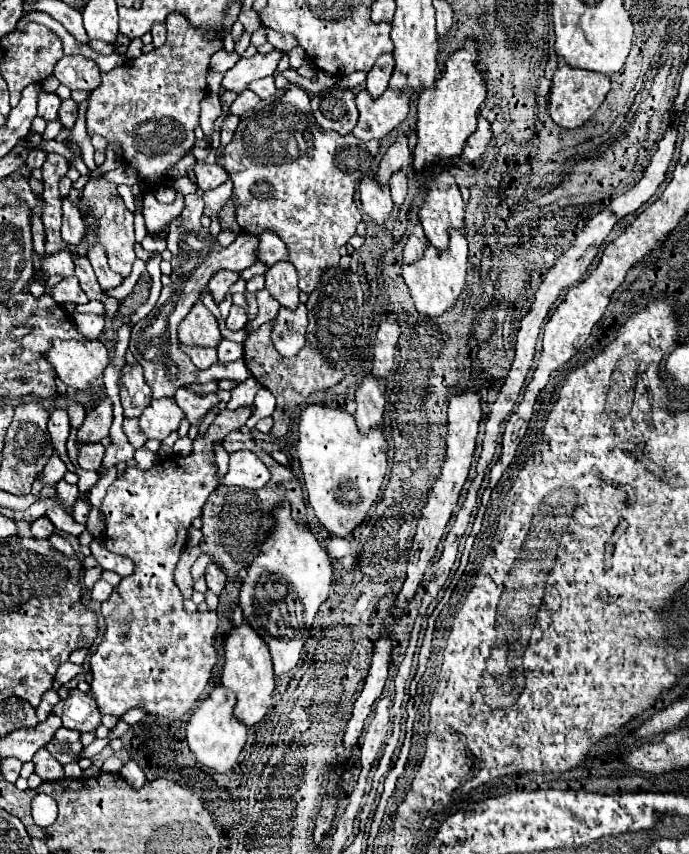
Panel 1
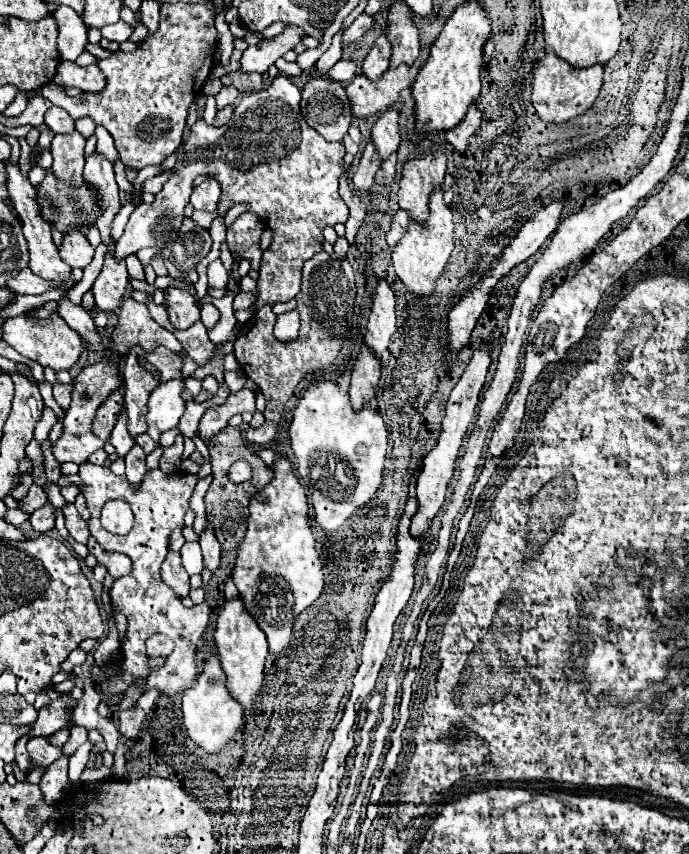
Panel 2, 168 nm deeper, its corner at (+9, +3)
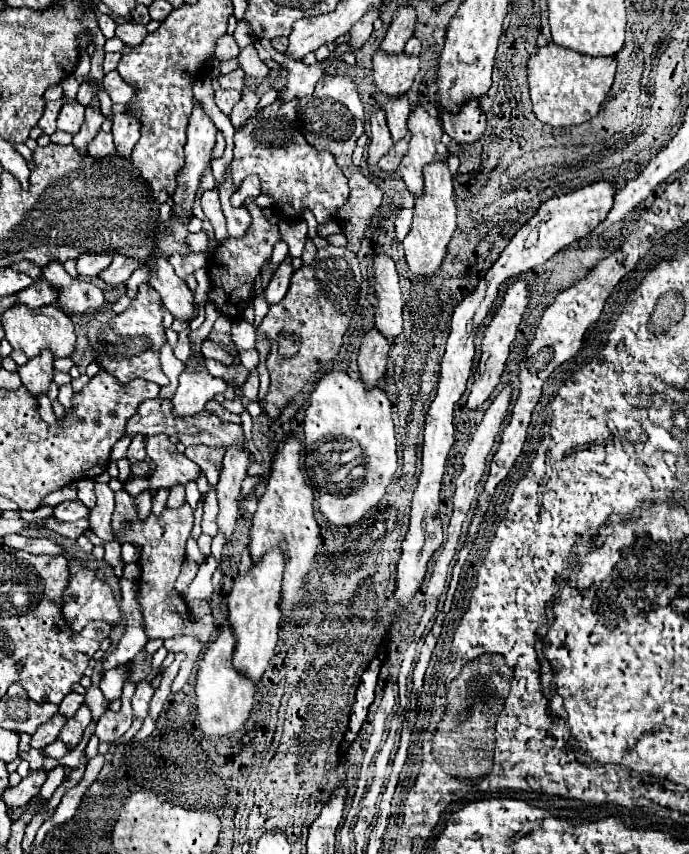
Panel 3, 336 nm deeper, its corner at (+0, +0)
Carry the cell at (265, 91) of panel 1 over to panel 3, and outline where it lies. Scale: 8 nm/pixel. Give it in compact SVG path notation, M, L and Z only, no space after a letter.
M241 69L231 71L231 73L219 77L219 85L221 85L221 87L231 87L231 89L239 89L239 91L243 89L245 81L247 81L247 75L245 75Z

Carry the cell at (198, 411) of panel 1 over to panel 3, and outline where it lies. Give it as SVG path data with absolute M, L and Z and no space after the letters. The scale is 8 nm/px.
M177 483L169 489L169 499L167 499L167 507L181 507L185 501L185 487L183 483Z

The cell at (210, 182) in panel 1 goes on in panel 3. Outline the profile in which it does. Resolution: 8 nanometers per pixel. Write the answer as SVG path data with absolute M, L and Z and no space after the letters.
M209 189L201 195L201 207L203 213L209 221L213 221L215 225L215 239L219 243L225 243L229 239L227 229L225 229L225 215L221 211L221 203L219 203L219 191L217 189Z

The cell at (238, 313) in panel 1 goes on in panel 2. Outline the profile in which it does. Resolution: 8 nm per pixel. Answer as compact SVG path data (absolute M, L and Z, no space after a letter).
M256 290L254 292L238 292L236 300L234 300L234 310L246 310L246 308L254 306L256 296L258 296Z

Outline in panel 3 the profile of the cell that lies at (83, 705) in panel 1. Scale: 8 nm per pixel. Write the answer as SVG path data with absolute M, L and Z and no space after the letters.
M55 713L47 723L43 723L37 731L35 731L35 735L33 735L33 739L31 739L31 747L35 747L35 749L45 749L49 743L53 743L57 737L59 737L59 731L61 731L61 727L65 725L65 717L61 715L61 713Z

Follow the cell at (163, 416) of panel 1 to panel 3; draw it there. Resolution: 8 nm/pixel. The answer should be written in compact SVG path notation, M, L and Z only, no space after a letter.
M183 371L179 375L179 387L171 397L173 415L191 417L203 411L205 403L211 401L215 395L225 393L225 389L227 389L227 383L219 377L209 375L207 371L201 371L201 373Z

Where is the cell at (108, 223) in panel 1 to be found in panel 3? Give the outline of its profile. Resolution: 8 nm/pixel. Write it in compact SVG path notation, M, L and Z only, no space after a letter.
M99 131L99 135L93 139L93 143L89 145L89 155L93 159L103 159L107 155L115 155L115 145L113 145L113 135Z

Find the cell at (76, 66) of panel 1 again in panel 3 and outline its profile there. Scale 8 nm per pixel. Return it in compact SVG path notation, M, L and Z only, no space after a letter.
M111 71L111 73L107 73L103 77L103 89L109 93L109 97L111 97L113 103L123 103L123 105L127 105L129 99L133 97L133 93L135 93L135 89L131 85L127 85L119 77L117 71Z

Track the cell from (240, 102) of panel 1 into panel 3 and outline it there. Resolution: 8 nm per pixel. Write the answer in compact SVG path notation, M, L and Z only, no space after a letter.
M217 89L215 91L215 103L225 115L231 113L231 109L237 105L239 99L241 99L241 91L235 91L235 89Z

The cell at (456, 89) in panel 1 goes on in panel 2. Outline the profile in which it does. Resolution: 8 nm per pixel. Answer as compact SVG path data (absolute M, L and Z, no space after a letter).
M478 2L460 4L446 20L442 32L430 48L426 64L420 68L416 82L412 84L412 96L416 100L416 130L420 134L454 128L466 114L472 100L480 96L482 50L488 36L490 20Z

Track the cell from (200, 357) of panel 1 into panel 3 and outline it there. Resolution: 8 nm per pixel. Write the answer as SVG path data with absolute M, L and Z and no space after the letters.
M141 285L131 305L113 321L109 321L109 325L99 335L99 343L95 347L95 359L107 373L115 375L121 383L129 383L131 379L137 379L137 377L157 383L160 387L170 383L168 377L160 369L157 370L159 349L167 343L163 313L159 305L161 305L159 293L151 285Z

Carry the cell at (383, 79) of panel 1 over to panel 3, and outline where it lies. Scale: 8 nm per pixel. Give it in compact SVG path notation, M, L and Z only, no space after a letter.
M399 7L391 27L387 29L387 35L381 43L381 49L387 53L403 53L403 47L407 43L407 39L413 35L413 27L415 27L415 11L413 7Z

